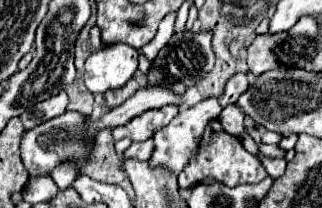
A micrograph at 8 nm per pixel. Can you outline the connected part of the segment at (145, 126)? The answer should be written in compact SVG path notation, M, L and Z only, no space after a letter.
M166 105L160 109L150 109L150 111L134 117L134 119L130 119L130 123L112 129L112 139L114 141L120 141L124 137L128 137L132 141L150 139L158 129L166 127L174 119L174 115L178 115L178 111L180 111L178 105Z

